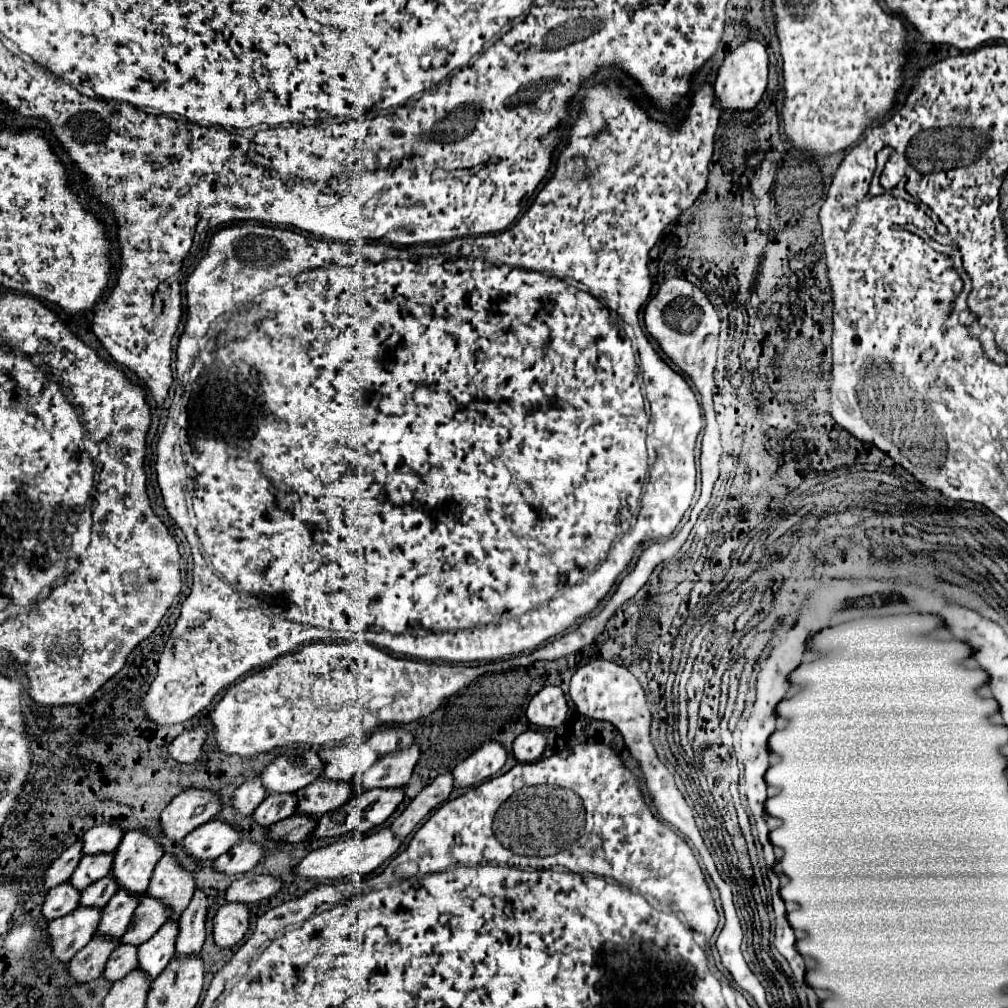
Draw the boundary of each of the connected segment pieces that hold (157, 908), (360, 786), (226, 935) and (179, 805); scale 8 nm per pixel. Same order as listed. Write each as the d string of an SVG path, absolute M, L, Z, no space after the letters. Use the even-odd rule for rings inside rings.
M147 896L135 908L131 926L121 936L121 944L139 946L139 944L147 942L165 922L167 922L167 918L163 918L163 904L155 902L155 898Z
M419 746L401 750L399 754L389 754L387 758L377 760L365 774L355 778L355 796L361 796L373 788L403 788L411 770L419 760Z
M223 904L213 918L213 940L219 948L235 946L249 930L249 908Z
M183 790L171 800L171 804L161 814L161 832L173 840L181 842L191 830L209 822L221 810L221 800L209 790Z

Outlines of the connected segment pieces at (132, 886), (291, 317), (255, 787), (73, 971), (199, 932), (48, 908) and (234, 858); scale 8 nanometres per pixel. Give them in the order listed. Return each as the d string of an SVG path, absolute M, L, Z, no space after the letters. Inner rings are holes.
M129 830L125 832L119 850L115 852L109 874L115 878L119 890L145 896L149 878L161 856L161 846L149 834L141 830Z
M609 82L609 84L607 84L607 86L597 86L597 88L593 88L593 90L591 90L591 94L589 94L589 98L587 98L587 100L585 100L585 104L583 104L583 112L581 112L581 116L579 116L579 120L577 120L577 124L575 124L575 126L573 126L573 128L571 128L571 134L569 134L569 144L567 144L567 148L563 148L563 152L561 152L561 154L559 154L559 158L557 158L557 168L555 168L555 174L553 174L553 178L551 178L551 180L549 180L549 182L547 182L547 186L545 186L545 188L543 188L543 190L541 190L541 192L539 192L539 194L537 194L537 198L535 198L535 202L533 202L533 206L531 206L531 208L529 208L529 210L527 210L527 212L525 212L525 214L523 214L523 218L519 218L519 220L517 220L517 222L515 222L515 224L513 224L513 226L511 226L511 228L507 228L507 230L505 230L505 232L501 232L501 234L493 234L493 236L479 236L479 238L463 238L463 240L453 240L453 242L445 242L445 244L433 244L433 246L417 246L417 252L419 252L419 254L425 254L425 256L419 256L419 254L417 254L417 256L415 256L415 248L411 248L411 246L401 246L401 244L391 244L391 245L400 245L400 246L399 246L399 248L401 248L401 258L385 258L385 260L383 260L383 262L377 262L377 260L379 260L379 258L381 258L381 256L383 256L383 244L371 244L371 240L363 240L363 238L359 238L359 240L357 240L357 242L350 242L350 243L351 243L351 244L347 244L347 242L331 242L331 240L315 240L315 238L311 238L311 236L305 236L305 234L301 234L301 232L295 232L295 230L287 230L287 228L279 228L279 226L277 226L277 228L275 228L275 226L265 226L265 224L241 224L241 226L229 226L229 228L221 228L221 230L219 230L219 232L217 232L217 234L215 234L215 236L213 236L213 238L211 238L211 244L209 244L209 250L207 250L207 254L205 254L205 256L203 256L203 258L201 258L201 260L199 260L199 264L197 264L197 266L195 266L195 270L193 270L193 272L191 272L191 276L189 276L189 278L187 278L187 284L185 284L185 292L187 292L187 320L185 320L185 330L183 330L183 334L181 334L181 338L179 338L179 346L177 346L177 374L185 374L185 372L187 372L187 370L189 370L189 368L191 368L191 370L189 370L189 374L191 374L191 378L189 378L189 384L187 384L187 386L185 386L185 388L187 388L187 390L189 390L189 400L187 400L187 406L185 406L185 410L187 410L187 430L185 430L185 432L187 432L187 438L185 438L185 440L187 440L187 444L185 444L185 452L183 452L183 454L185 454L185 460L183 460L183 456L181 456L181 446L179 446L179 424L177 424L177 418L175 418L175 414L171 414L171 416L169 416L169 420L167 420L167 426L165 426L165 430L163 430L163 434L161 434L161 438L159 438L159 444L157 444L157 464L155 464L155 468L157 468L157 482L159 482L159 488L161 488L161 494L163 494L163 504L165 504L165 510L167 510L167 514L169 514L169 516L171 516L171 518L173 518L173 520L175 520L175 524L177 524L177 526L179 526L179 528L181 528L181 530L183 530L183 534L185 534L185 538L187 538L187 542L189 542L189 546L191 546L191 554L193 554L193 586L191 586L191 594L189 594L189 596L187 596L187 598L185 598L185 602L183 602L183 606L181 606L181 616L179 616L179 620L177 620L177 624L175 624L175 628L173 628L173 632L171 632L171 640L169 640L169 642L167 642L167 644L165 644L165 650L163 650L163 654L161 654L161 660L159 660L159 672L157 672L157 678L155 678L155 680L153 680L153 682L151 682L151 686L149 686L149 690L147 690L147 694L145 694L145 696L143 696L143 700L141 700L141 708L143 708L143 714L145 714L145 718L147 718L147 720L149 720L149 722L153 722L153 724L157 724L157 726L173 726L173 724L179 724L179 722L187 722L187 720L191 720L191 718L195 718L195 716L199 716L199 714L201 714L201 712L203 712L203 710L205 710L205 708L207 708L207 706L209 706L209 704L211 704L211 700L213 700L213 698L215 698L215 696L217 696L217 694L219 694L219 692L221 692L221 690L223 690L223 688L227 688L227 686L229 686L229 684L233 684L233 682L235 682L235 680L239 680L239 678L241 678L241 676L245 676L245 674L247 674L247 672L251 672L251 670L253 670L253 668L257 668L257 666L263 666L263 664L269 664L269 662L273 662L273 660L275 660L275 658L277 658L277 656L283 656L283 654L289 654L289 652L293 652L293 650L297 650L297 646L301 646L301 644L303 644L303 642L315 642L315 640L338 640L338 641L347 641L347 642L350 642L350 641L351 641L351 642L353 642L353 640L359 640L359 642L361 642L361 640L365 640L365 641L366 641L366 642L369 642L369 644L375 644L375 646L381 646L381 648L382 648L382 649L385 649L385 650L391 650L391 652L395 652L395 654L401 654L401 655L405 655L405 656L407 656L407 657L412 657L412 658L419 658L419 660L427 660L427 662L435 662L435 660L443 660L443 662L448 662L448 663L469 663L469 662L497 662L497 660L503 660L503 658L511 658L511 656L517 656L517 654L529 654L529 652L533 652L533 650L537 650L537 648L539 648L539 646L543 646L543 642L547 642L547 640L551 640L551 638L555 638L555 636L559 636L559 634L563 634L563 632L565 632L565 630L569 630L569 628L571 628L571 626L575 626L575 624L579 624L579 622L581 622L581 620L583 620L583 618L585 618L585 616L589 616L589 614L591 614L591 612L593 612L593 610L595 610L595 608L597 608L597 606L599 606L599 602L601 602L601 600L603 600L603 598L605 598L605 596L607 596L607 594L609 594L609 590L611 590L611 588L613 588L613 584L615 584L615 580L617 580L617 576L619 576L619 574L621 574L621 572L623 572L623 570L627 570L627 566L629 566L629 564L631 564L631 560L633 560L633 556L635 556L635 550L637 550L637 548L639 548L639 546L641 546L641 544L647 544L647 542L656 542L656 541L659 541L659 540L661 540L661 538L669 538L669 536L671 536L671 532L673 532L673 530L675 530L675 528L677 528L677 524L679 524L679 522L681 522L681 518L683 518L683 514L685 514L685 510L687 510L687 508L689 508L689 506L691 506L691 498L693 498L693 492L695 492L695 489L696 489L696 464L695 464L695 456L693 456L693 450L695 450L695 444L696 444L696 440L697 440L697 434L699 434L699 433L700 433L700 432L701 432L701 430L702 430L702 428L703 428L703 427L704 427L704 419L703 419L703 414L702 414L702 409L701 409L701 407L700 407L700 405L699 405L699 402L697 402L697 398L695 398L695 394L693 394L693 390L691 390L691 388L689 388L689 384L687 384L687 382L685 382L685 378L683 378L683 376L681 376L681 374L679 374L679 372L675 372L675 370L673 370L673 368L671 368L671 366L669 366L669 364L665 364L665 362L663 362L663 360L661 360L661 358L659 358L659 354L657 354L657 352L655 352L655 350L653 350L653 346L651 346L651 344L649 344L649 340L647 340L647 338L645 338L645 334L643 334L643 330L642 330L642 328L641 328L641 326L640 326L640 324L639 324L639 311L640 311L640 309L641 309L641 306L643 306L643 304L645 304L645 300L647 300L647 298L649 298L649 292L651 292L651 278L649 278L649 270L647 270L647 260L649 260L649 250L651 250L651 248L653 248L653 246L655 246L655 242L657 242L657 240L659 240L659 236L661 236L661 232L663 232L663 230L665 230L665 228L667 228L667 226L669 226L669 224L671 224L671 222L673 222L673 220L675 220L675 218L677 218L677 216L679 216L679 214L681 214L681 212L683 212L683 210L687 210L687 208L689 208L689 206L691 206L691 204L693 204L693 202L695 202L695 200L697 200L697 198L699 198L699 194L701 194L701 192L703 192L703 190L705 190L705 186L707 186L707 174L709 174L709 162L711 162L711 156L713 156L713 142L715 142L715 130L717 130L717 124L719 124L719 116L721 116L721 112L719 112L719 110L717 110L717 108L715 108L715 104L713 104L713 100L715 100L715 96L713 96L713 88L711 88L711 86L703 86L703 90L699 90L699 92L697 92L697 94L695 94L695 96L693 96L693 102L691 102L691 112L689 112L689 116L687 116L687 118L685 118L685 122L683 122L683 124L681 124L681 126L679 126L679 128L669 128L669 126L667 126L667 124L657 124L657 122L653 122L653 120L651 120L651 118L649 118L649 116L647 116L647 114L645 114L645 110L643 110L643 108L639 108L639 106L637 106L637 102L635 102L635 100L631 100L631 98L629 98L629 94L627 94L627 92L625 92L625 90L621 90L621 88L619 88L619 86L617 86L617 84L613 84L613 82ZM233 306L235 306L235 314L231 314L231 318L223 318L223 326L219 326L219 330L215 330L215 338L211 338L211 342L207 342L207 346L203 346L203 350L201 350L201 340L203 340L203 338L205 338L205 334L207 334L207 330L209 330L209 328L211 328L211 324L213 324L213 322L215 322L215 320L217 320L217 318L219 318L219 316L223 316L223 314L227 314L227 312L229 312L229 310L231 310L231 308L233 308ZM239 592L245 592L245 594L251 594L251 596L255 596L255 598L257 598L257 602L259 602L259 606L261 606L261 610L263 610L263 612L265 612L265 614L267 614L267 616L265 616L265 614L263 614L263 612L261 612L261 610L259 610L259 608L257 608L257 606L249 606L249 604L247 604L247 602L245 602L245 596L243 596L243 594L239 594Z
M253 778L235 790L231 804L241 816L249 816L265 800L265 796L267 794L263 794L263 786L259 786L259 778Z
M95 936L67 964L69 976L77 984L87 984L87 982L99 978L101 972L103 972L105 962L111 956L111 952L115 950L115 946L119 946L119 940L113 940L113 938L107 938L107 936Z
M195 894L187 910L183 912L183 918L179 918L179 936L175 942L173 958L197 956L201 952L201 946L205 942L205 916L207 902L203 902L203 898Z
M65 882L47 892L41 914L47 922L51 922L55 918L61 918L61 916L73 912L77 906L79 906L79 890L71 888L69 882Z
M241 842L231 848L231 852L225 852L213 862L213 868L221 874L235 876L235 874L245 874L249 872L259 860L263 858L261 846L255 842Z

